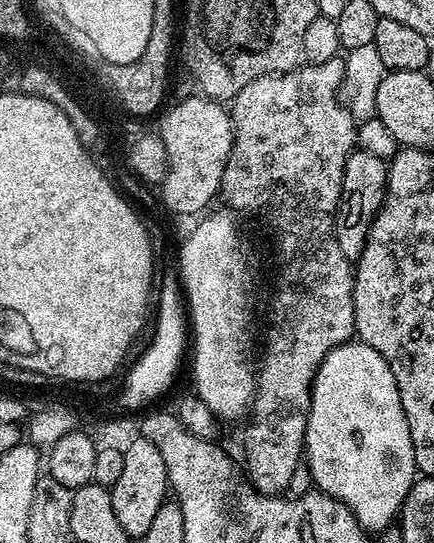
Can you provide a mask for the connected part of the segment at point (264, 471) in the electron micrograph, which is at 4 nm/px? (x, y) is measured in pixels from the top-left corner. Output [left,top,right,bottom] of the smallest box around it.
[218,58,357,496]

